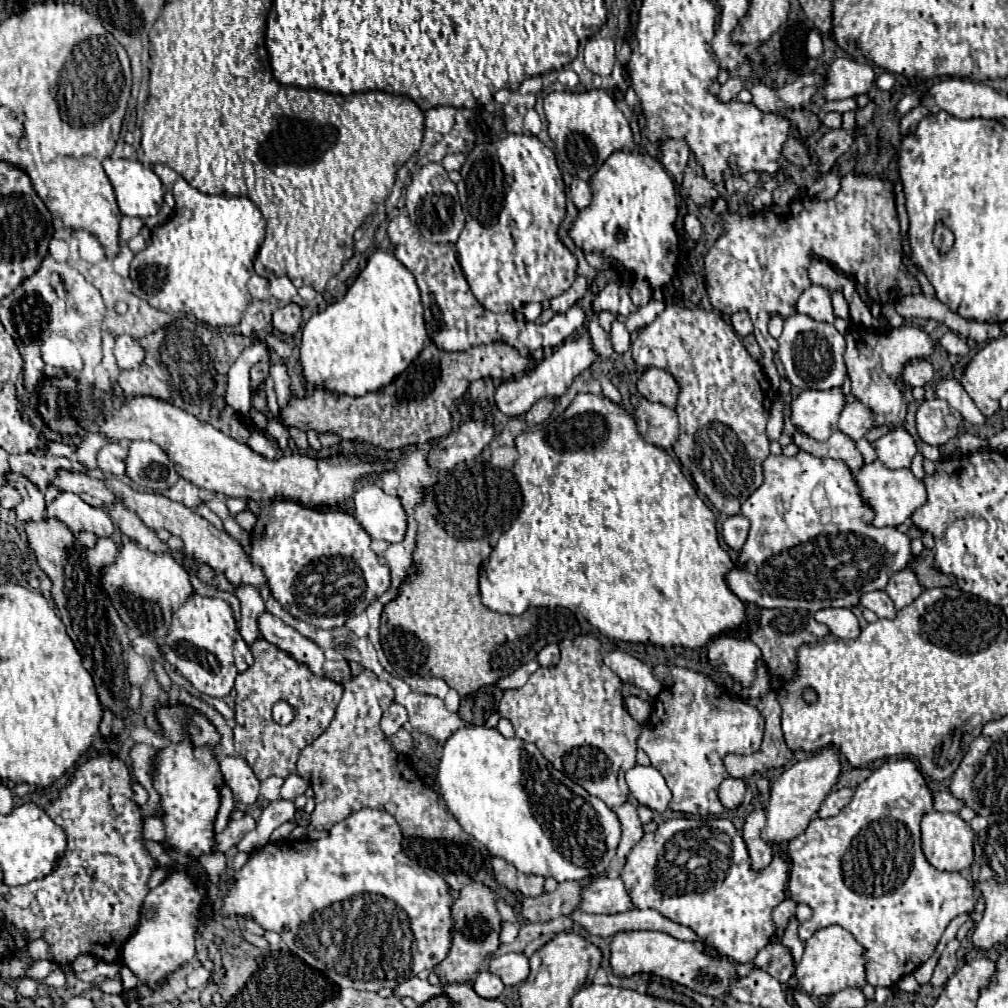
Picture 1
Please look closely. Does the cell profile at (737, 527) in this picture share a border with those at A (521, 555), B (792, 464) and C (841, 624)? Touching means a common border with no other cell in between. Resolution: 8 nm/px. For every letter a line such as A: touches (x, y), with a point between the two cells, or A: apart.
A: touches (722, 542)
B: touches (748, 529)
C: apart

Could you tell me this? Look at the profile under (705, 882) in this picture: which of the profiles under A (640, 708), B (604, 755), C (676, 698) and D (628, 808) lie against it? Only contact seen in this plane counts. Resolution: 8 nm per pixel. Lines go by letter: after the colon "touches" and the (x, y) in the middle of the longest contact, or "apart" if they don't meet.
A: apart
B: apart
C: touches (706, 816)
D: touches (632, 847)

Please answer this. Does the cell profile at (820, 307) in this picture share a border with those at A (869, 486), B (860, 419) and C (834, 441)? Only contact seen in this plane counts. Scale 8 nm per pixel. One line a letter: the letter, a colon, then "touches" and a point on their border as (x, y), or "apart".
A: apart
B: apart
C: apart

